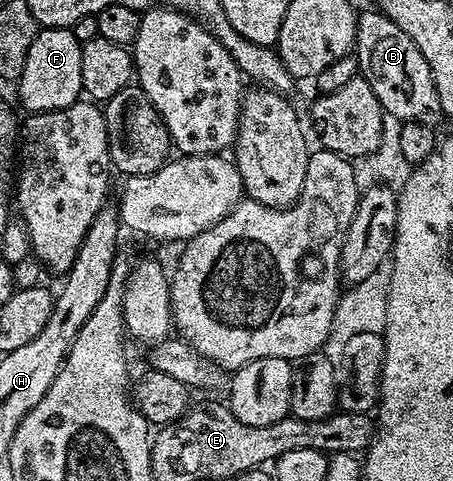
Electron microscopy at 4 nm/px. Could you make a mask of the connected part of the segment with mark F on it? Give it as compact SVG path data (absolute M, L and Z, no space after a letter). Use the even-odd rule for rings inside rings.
M43 28L29 44L29 56L25 56L25 68L17 80L19 98L24 111L32 114L69 108L80 101L83 94L81 80L81 52L83 43L73 36L70 28Z

